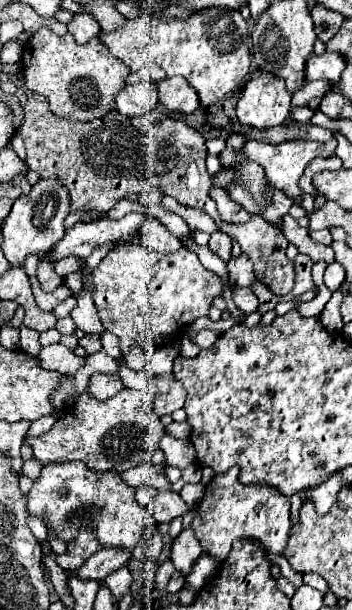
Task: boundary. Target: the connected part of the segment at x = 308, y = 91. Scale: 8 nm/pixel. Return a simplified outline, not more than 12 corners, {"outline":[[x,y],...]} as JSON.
{"outline":[[324,79],[308,81],[293,95],[291,108],[306,106],[322,97],[332,84]]}

